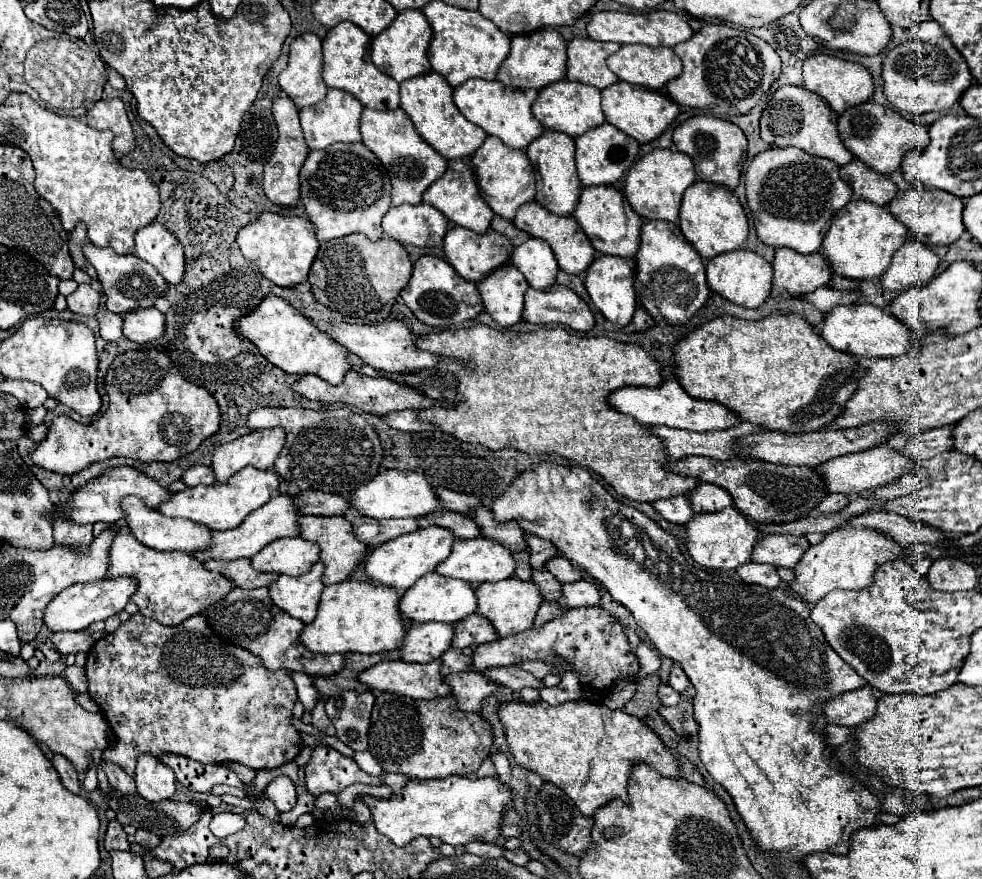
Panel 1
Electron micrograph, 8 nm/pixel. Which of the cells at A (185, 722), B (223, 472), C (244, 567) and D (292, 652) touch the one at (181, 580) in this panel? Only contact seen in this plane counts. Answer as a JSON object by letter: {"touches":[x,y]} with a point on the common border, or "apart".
{"A":{"touches":[167,624]},"B":"apart","C":{"touches":[219,573]},"D":{"touches":[220,600]}}

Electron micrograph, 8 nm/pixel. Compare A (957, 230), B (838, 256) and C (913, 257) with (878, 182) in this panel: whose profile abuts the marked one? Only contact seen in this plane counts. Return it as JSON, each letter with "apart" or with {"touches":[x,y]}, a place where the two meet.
{"A":{"touches":[893,198]},"B":{"touches":[870,201]},"C":"apart"}

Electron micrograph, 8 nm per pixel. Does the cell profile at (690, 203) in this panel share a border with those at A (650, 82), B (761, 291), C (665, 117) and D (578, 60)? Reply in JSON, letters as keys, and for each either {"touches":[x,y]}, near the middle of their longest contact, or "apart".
{"A":"apart","B":{"touches":[724,252]},"C":"apart","D":"apart"}

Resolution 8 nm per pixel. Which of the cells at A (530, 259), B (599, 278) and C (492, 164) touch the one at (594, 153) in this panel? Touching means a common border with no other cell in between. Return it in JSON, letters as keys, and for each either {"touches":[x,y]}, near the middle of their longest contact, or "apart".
{"A":"apart","B":"apart","C":"apart"}

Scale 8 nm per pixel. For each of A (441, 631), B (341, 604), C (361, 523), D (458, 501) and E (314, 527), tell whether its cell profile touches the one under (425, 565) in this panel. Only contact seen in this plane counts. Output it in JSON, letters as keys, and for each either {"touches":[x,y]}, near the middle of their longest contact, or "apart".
{"A":"apart","B":{"touches":[387,584]},"C":{"touches":[395,538]},"D":"apart","E":{"touches":[366,557]}}

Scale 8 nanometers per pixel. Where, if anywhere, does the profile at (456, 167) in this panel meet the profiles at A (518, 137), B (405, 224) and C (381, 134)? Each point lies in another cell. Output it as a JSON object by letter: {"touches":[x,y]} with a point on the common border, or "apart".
{"A":"apart","B":{"touches":[438,210]},"C":{"touches":[436,181]}}

